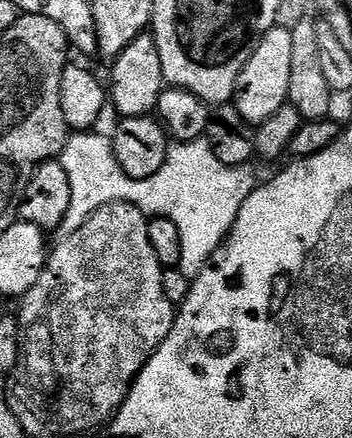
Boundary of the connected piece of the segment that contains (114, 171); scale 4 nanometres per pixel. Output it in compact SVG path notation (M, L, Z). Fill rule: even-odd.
M74 133L66 140L60 161L72 185L72 205L60 228L63 236L76 233L102 207L110 203L133 203L150 217L165 217L180 229L182 261L180 267L196 276L214 256L216 249L234 227L236 217L254 191L253 166L229 167L214 156L205 138L190 143L175 142L166 155L164 165L152 177L133 179L125 175L114 156L109 138L94 133Z

